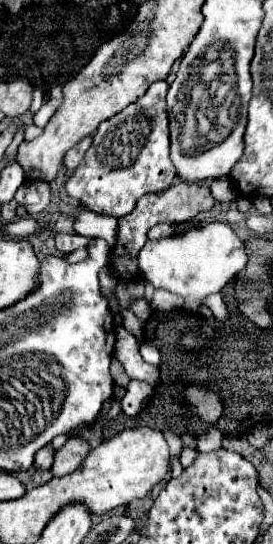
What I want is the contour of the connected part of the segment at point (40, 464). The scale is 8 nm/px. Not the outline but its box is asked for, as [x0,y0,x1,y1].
[34,445,54,471]

